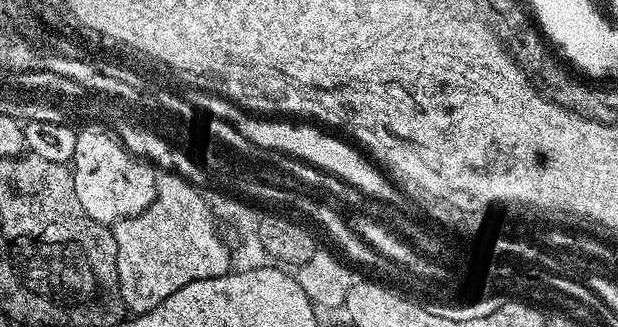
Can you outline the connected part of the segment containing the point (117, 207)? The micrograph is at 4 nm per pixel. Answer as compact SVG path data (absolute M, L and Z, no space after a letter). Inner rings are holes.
M108 126L91 127L85 129L85 135L77 134L71 170L75 181L75 197L79 197L79 205L87 209L87 217L100 223L112 225L130 219L143 213L155 201L155 185L159 174L157 168L152 163L131 154Z

